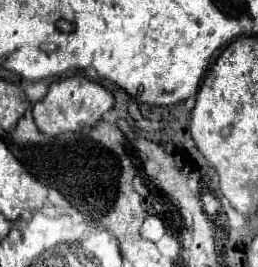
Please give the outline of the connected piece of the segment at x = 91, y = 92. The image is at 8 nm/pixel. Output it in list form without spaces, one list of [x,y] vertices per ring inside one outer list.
[[[73,75],[61,81],[55,81],[47,95],[33,105],[33,119],[35,125],[39,127],[41,133],[45,135],[59,135],[59,133],[69,133],[69,131],[79,131],[83,127],[93,127],[105,111],[109,111],[115,103],[115,97],[109,89],[105,89],[101,83],[89,81],[87,77]]]

